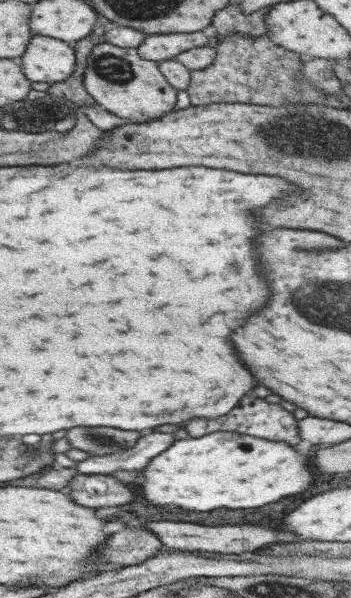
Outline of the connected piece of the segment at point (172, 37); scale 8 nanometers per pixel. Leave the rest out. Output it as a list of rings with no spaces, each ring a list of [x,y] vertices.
[[[202,31],[173,34],[145,35],[136,48],[139,58],[156,62],[172,59],[185,50],[206,46],[207,36]]]

